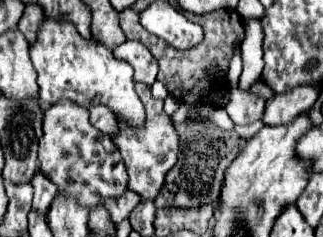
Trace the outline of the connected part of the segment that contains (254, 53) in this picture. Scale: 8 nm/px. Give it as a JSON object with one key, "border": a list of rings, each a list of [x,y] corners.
{"border":[[[250,18],[244,22],[246,28],[246,36],[242,42],[242,76],[240,76],[240,86],[242,90],[250,88],[254,82],[260,80],[262,76],[262,68],[264,68],[264,60],[262,60],[262,40],[264,40],[264,30],[260,20]]]}

